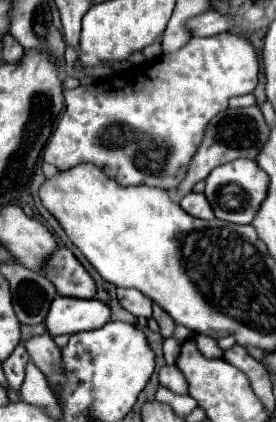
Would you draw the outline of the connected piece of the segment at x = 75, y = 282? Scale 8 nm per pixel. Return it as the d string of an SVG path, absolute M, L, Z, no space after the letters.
M59 248L45 266L45 276L55 284L61 296L95 298L97 288L89 272L73 256L69 248Z

